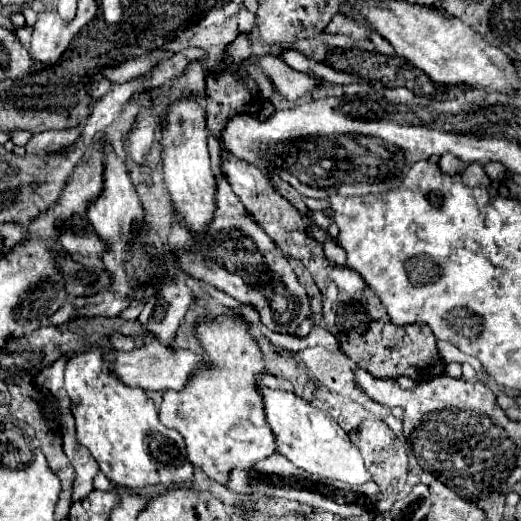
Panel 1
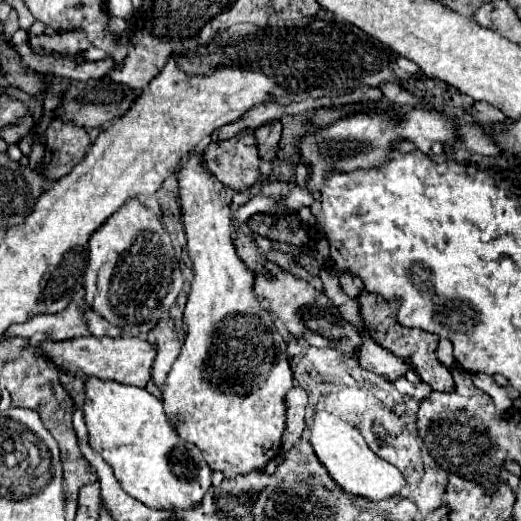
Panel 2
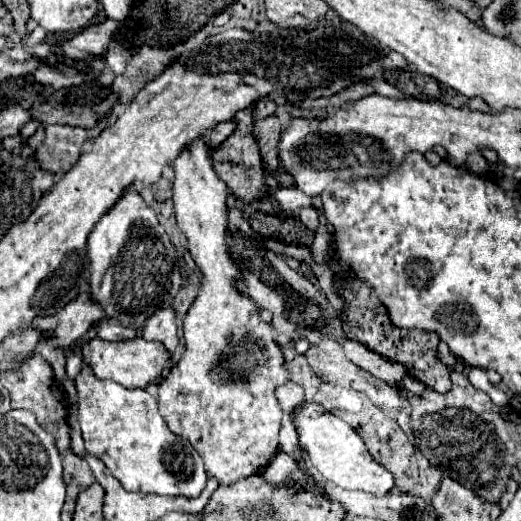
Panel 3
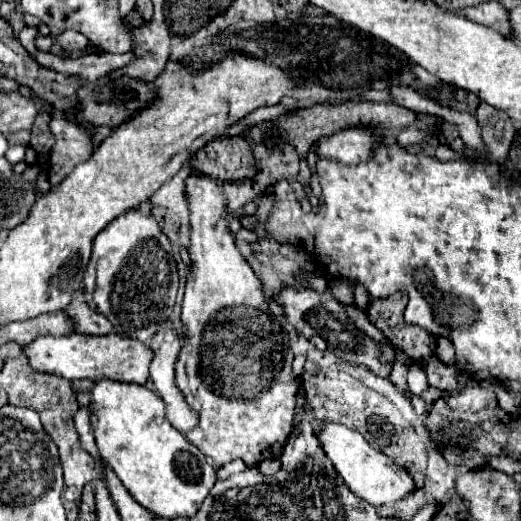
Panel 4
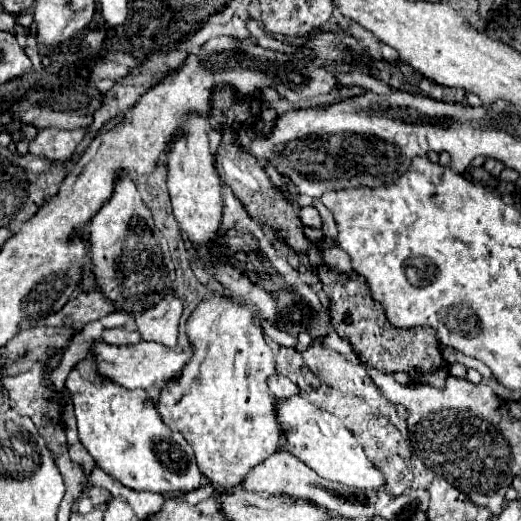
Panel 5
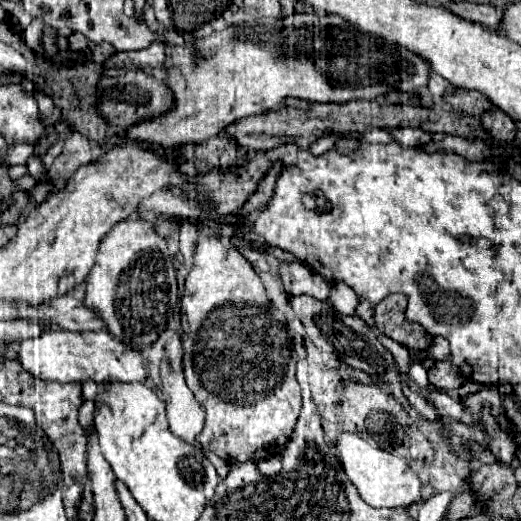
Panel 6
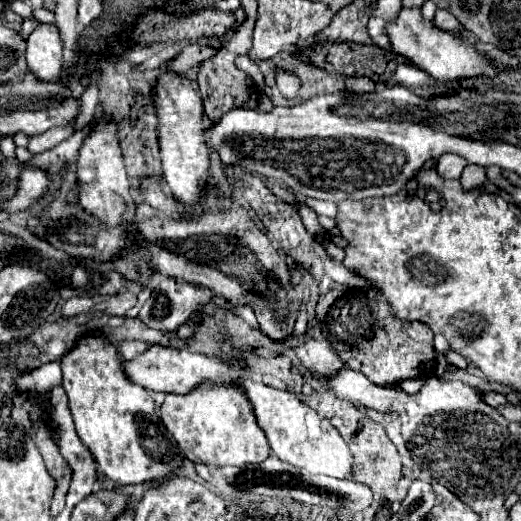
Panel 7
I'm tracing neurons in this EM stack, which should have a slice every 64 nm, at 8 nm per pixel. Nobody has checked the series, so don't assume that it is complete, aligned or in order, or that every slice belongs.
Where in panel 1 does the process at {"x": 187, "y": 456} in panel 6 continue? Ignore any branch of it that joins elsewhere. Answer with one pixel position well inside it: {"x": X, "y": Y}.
{"x": 119, "y": 425}

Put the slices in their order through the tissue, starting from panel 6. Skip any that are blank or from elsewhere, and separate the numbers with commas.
6, 4, 2, 3, 5, 1, 7

